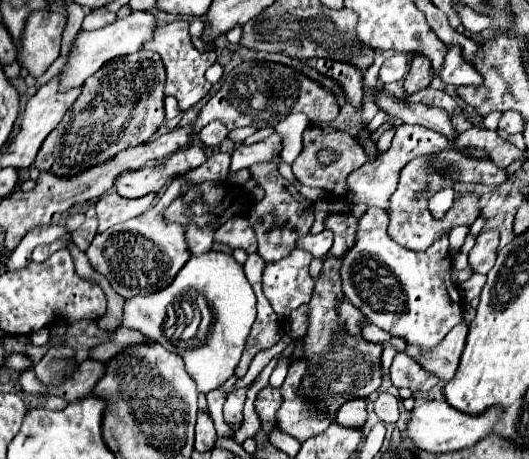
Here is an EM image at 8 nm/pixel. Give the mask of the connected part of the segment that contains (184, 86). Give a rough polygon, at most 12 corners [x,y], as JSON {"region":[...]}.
{"region":[[189,23],[159,25],[143,49],[161,55],[165,95],[181,111],[209,93],[215,53],[193,47]]}

